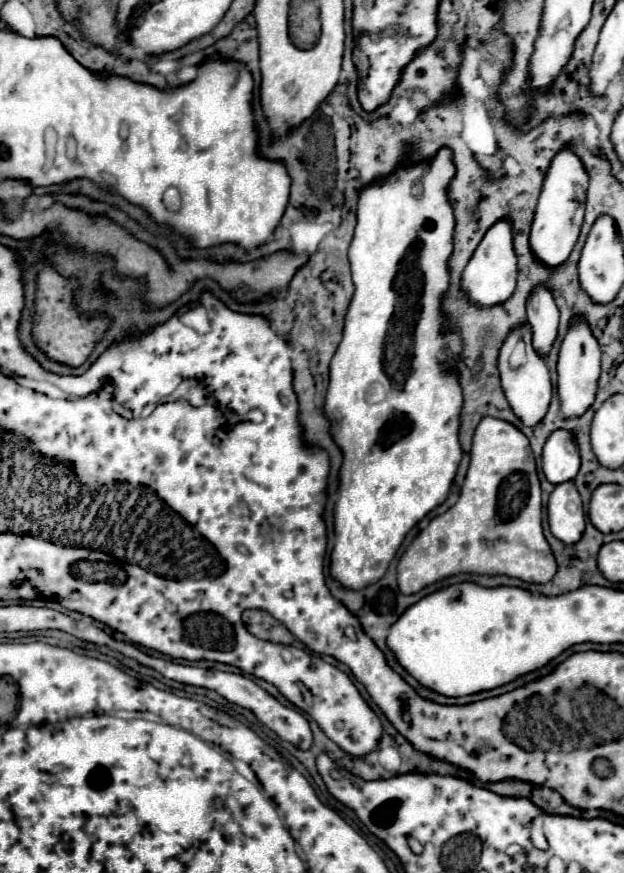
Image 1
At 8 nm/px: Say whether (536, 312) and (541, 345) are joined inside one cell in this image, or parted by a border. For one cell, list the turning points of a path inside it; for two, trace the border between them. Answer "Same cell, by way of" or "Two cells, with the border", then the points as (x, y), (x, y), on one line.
Same cell, by way of (541, 328)

